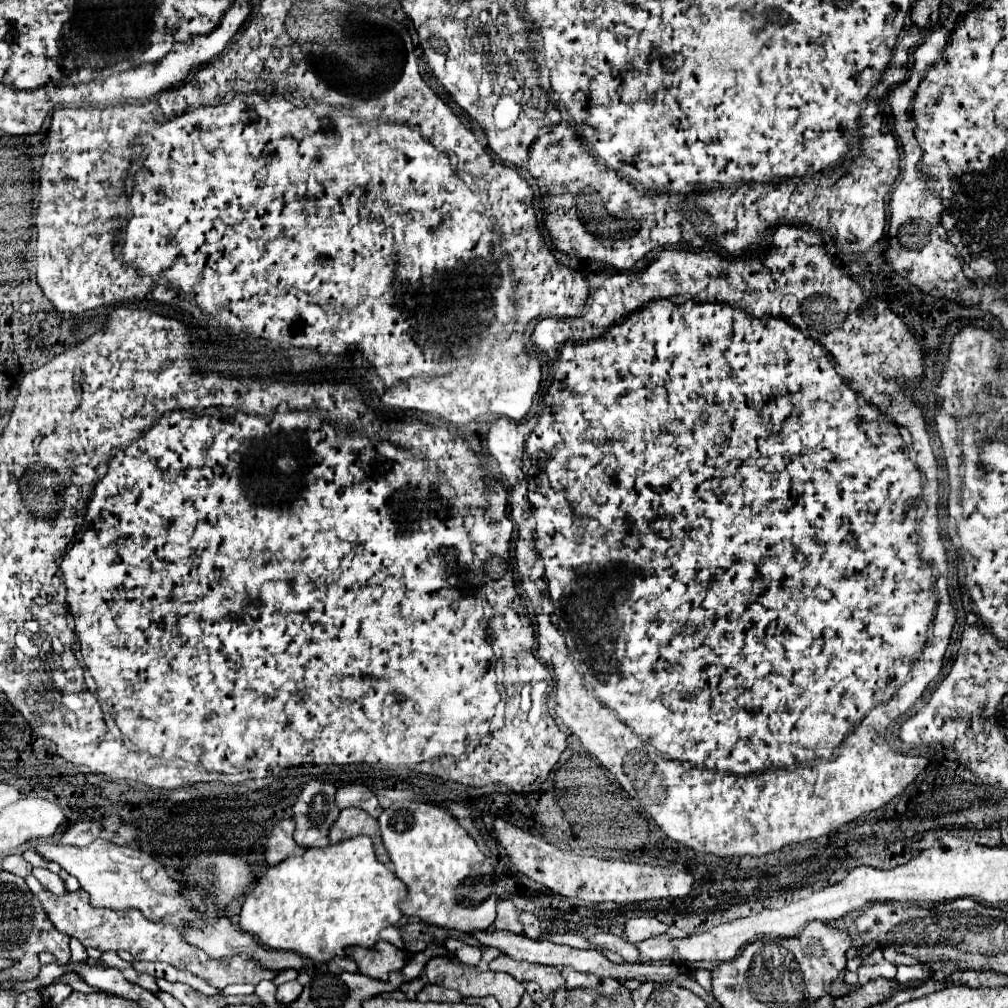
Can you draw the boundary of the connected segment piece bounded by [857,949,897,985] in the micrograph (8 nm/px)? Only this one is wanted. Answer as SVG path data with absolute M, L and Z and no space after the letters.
M875 949L871 955L867 955L859 967L859 985L865 985L869 979L875 977L887 977L887 979L895 979L897 967L893 963L889 963L887 959L883 959L881 949Z

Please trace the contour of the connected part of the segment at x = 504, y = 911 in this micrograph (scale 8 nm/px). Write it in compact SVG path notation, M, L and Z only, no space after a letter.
M501 899L497 905L497 919L495 919L495 929L503 929L509 933L523 935L523 925L519 921L519 911L513 905L511 899Z

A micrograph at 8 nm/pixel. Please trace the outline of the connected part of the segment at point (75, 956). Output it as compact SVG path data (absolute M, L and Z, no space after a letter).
M71 937L69 942L69 948L71 953L70 962L86 963L88 955L86 953L85 947L78 939Z

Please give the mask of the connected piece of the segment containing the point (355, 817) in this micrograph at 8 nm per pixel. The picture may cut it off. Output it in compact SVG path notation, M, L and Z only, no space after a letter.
M343 809L337 817L337 821L331 825L329 829L329 841L331 843L339 843L343 839L351 839L355 835L369 835L373 839L375 845L375 855L381 863L387 863L387 851L381 843L381 833L379 833L379 823L375 817L367 815L363 809Z

